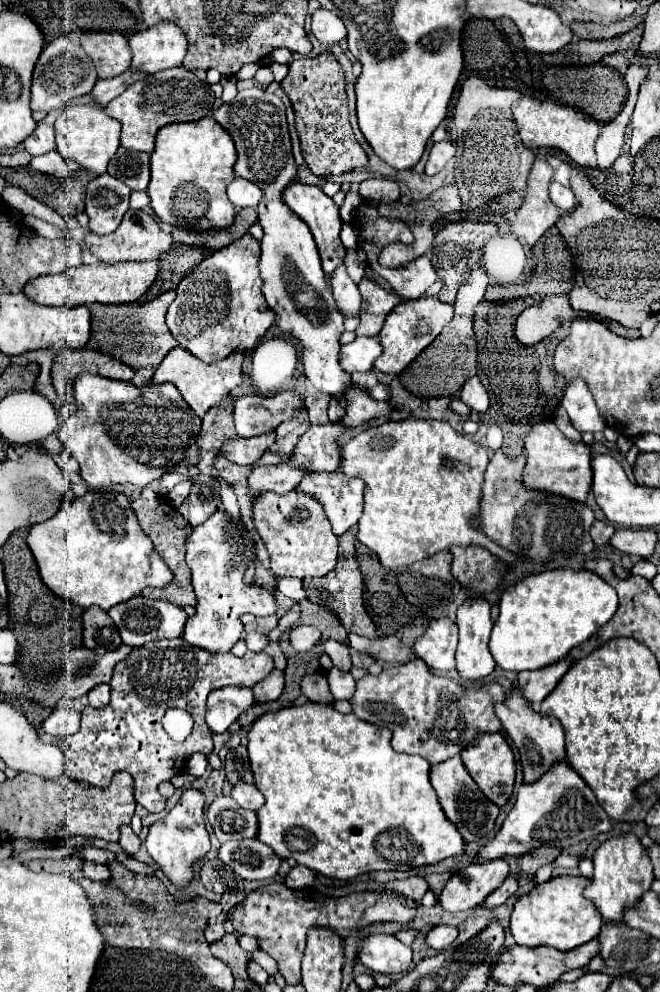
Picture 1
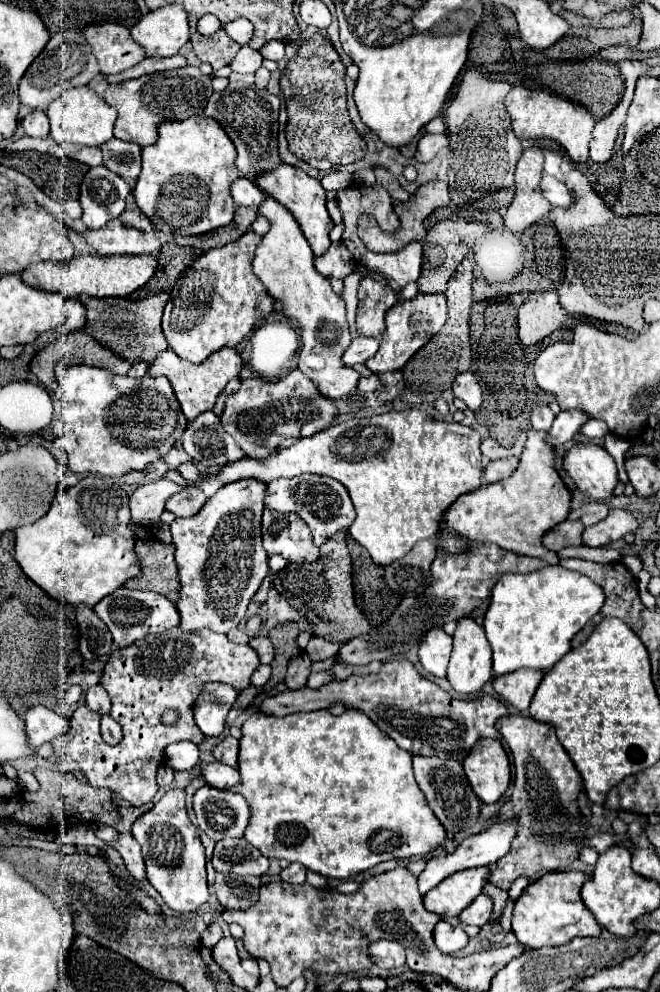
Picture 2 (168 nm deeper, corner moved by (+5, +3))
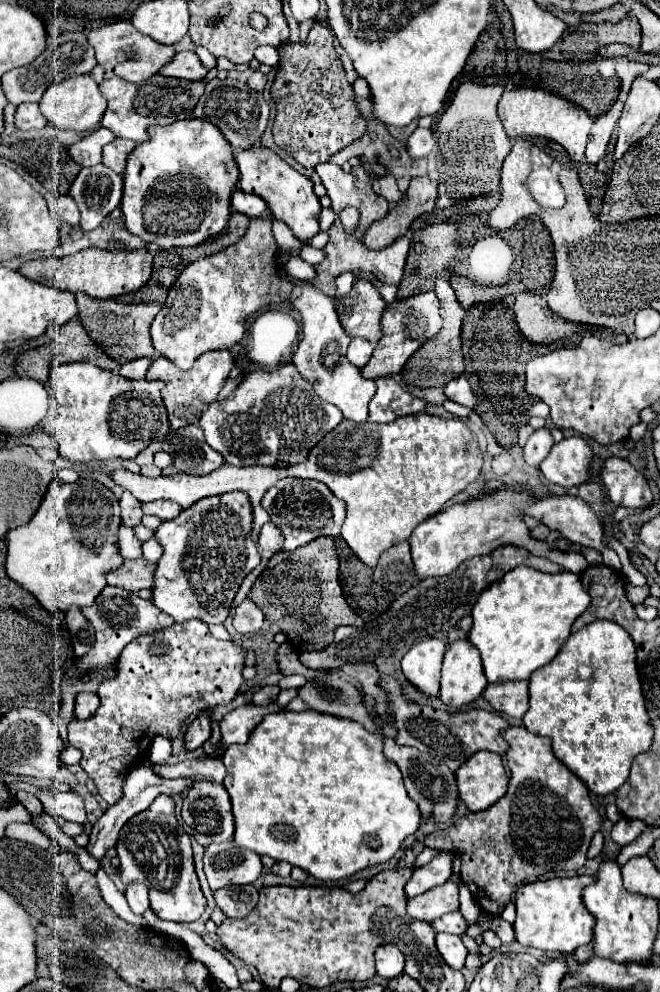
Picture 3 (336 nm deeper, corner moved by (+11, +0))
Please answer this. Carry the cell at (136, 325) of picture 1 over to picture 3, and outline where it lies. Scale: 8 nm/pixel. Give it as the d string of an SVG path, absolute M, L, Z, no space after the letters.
M75 294L79 320L83 322L89 336L103 348L107 356L111 356L117 364L125 364L125 360L135 360L141 356L153 356L155 350L151 346L149 326L157 312L159 304L121 304L115 300L97 300L87 294Z

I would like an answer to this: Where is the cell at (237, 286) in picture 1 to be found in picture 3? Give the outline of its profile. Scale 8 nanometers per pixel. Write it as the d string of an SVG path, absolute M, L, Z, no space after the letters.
M251 218L247 234L237 242L225 248L219 254L205 256L197 262L191 262L177 278L173 288L169 290L167 302L163 304L161 312L151 322L151 340L153 348L171 360L177 368L189 370L193 362L209 352L209 350L223 350L235 346L245 334L245 320L259 312L263 306L273 306L279 302L287 302L293 290L293 282L277 272L277 242L271 232L271 218Z

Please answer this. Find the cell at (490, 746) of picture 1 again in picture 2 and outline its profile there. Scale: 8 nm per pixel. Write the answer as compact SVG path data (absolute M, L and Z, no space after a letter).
M479 739L463 759L463 769L469 785L483 803L497 803L511 783L509 757L495 739Z

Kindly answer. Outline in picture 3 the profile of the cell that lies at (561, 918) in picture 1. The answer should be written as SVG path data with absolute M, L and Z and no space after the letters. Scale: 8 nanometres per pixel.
M573 876L573 878L551 878L545 882L525 884L515 894L517 920L513 924L515 938L525 948L539 948L549 954L573 954L579 946L585 946L593 940L593 914L585 908L581 892L595 878L591 876Z

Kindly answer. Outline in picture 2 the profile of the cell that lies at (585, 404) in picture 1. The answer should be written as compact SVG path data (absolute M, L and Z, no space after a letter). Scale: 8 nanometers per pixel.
M569 409L569 411L561 411L557 415L557 419L553 421L553 427L549 429L547 441L555 447L565 445L567 441L575 439L575 435L581 431L581 427L591 419L589 413L581 411L581 409Z

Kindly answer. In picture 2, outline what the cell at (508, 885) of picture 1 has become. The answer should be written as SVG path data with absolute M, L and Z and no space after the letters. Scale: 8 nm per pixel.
M483 891L471 905L467 905L467 909L461 911L459 919L467 925L483 927L485 923L489 923L491 913L493 913L493 899Z

